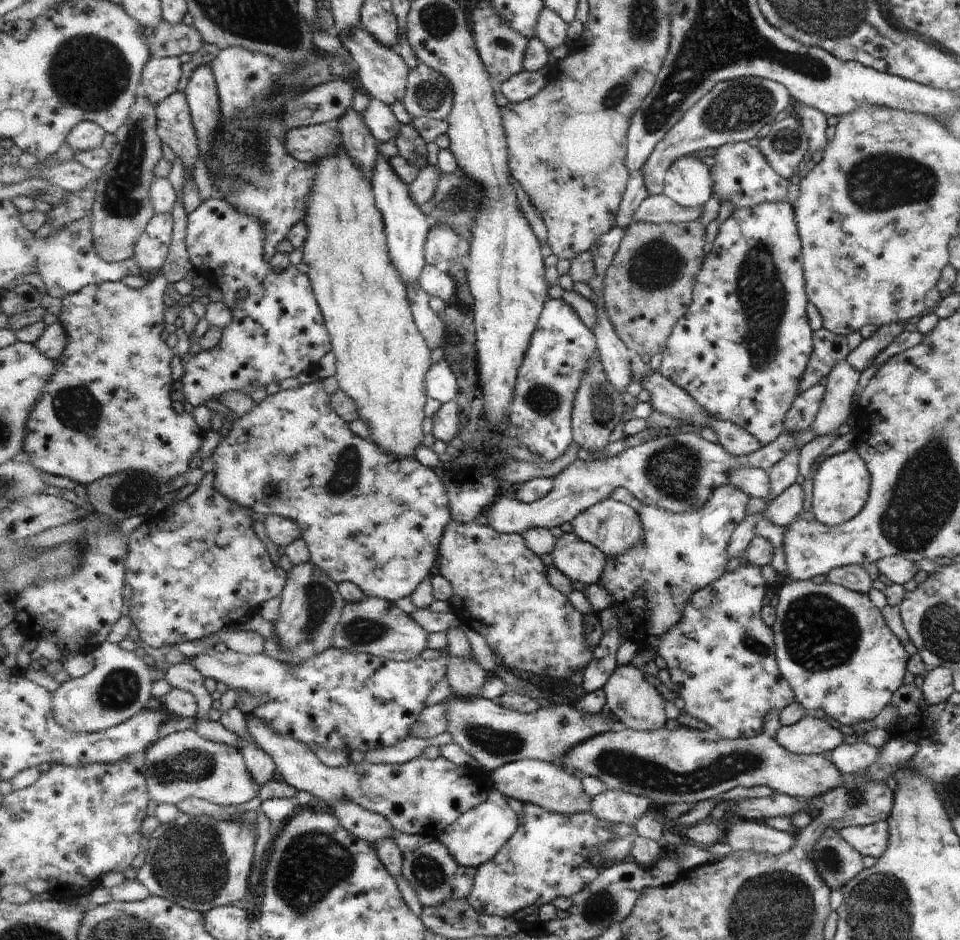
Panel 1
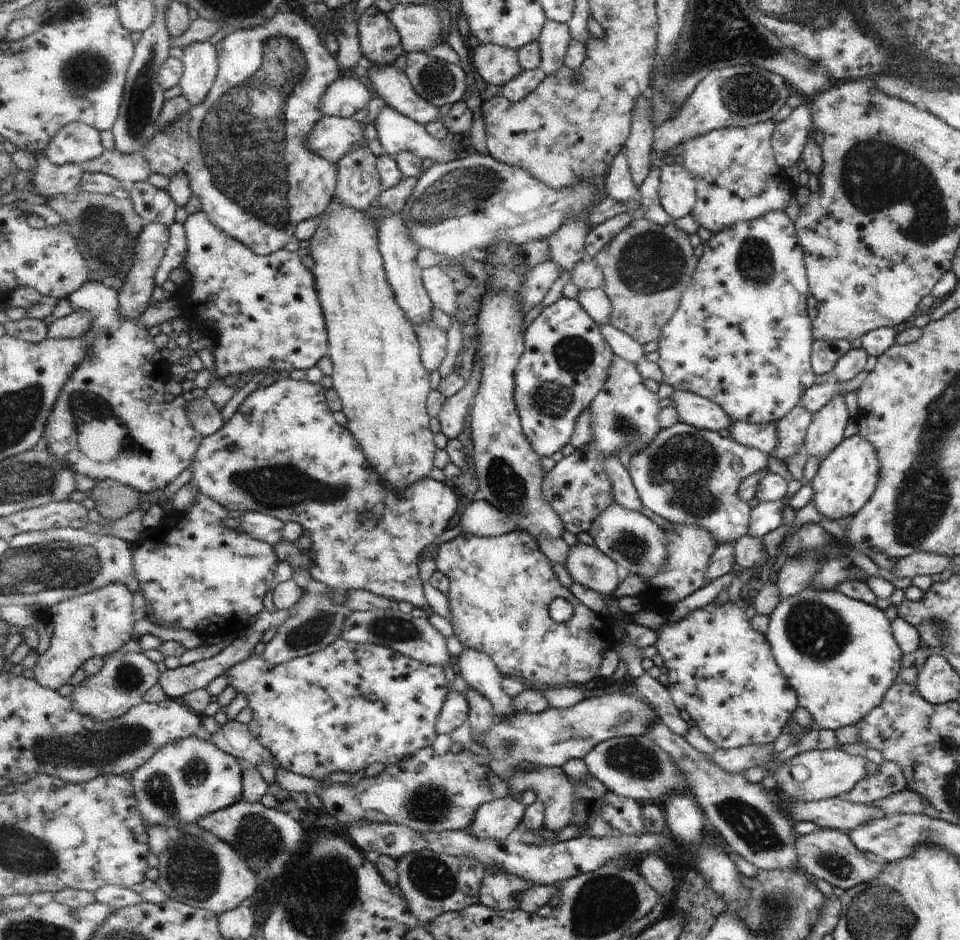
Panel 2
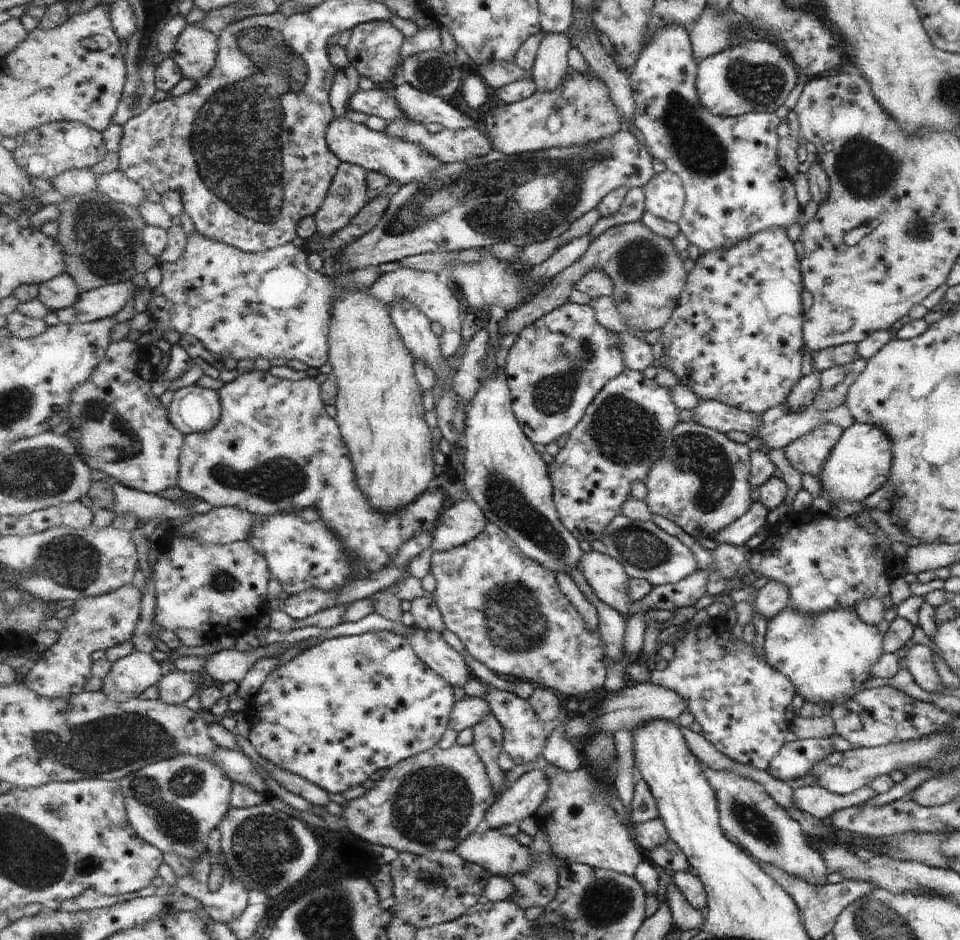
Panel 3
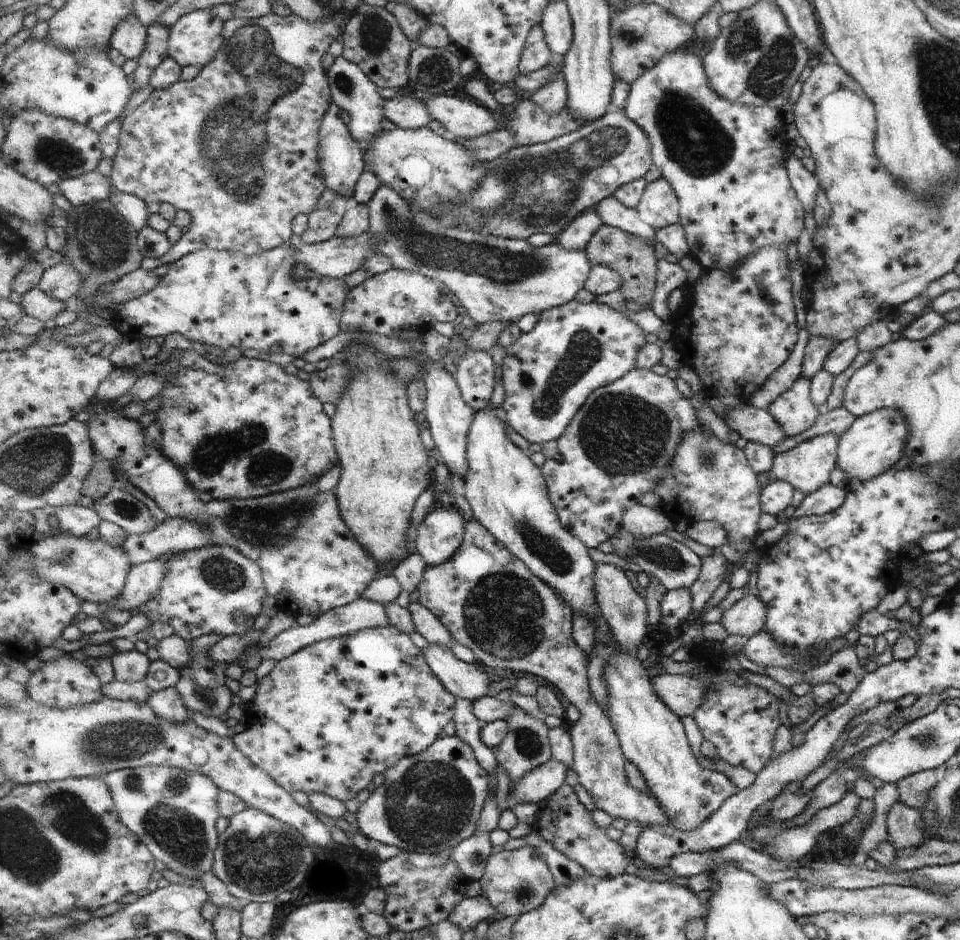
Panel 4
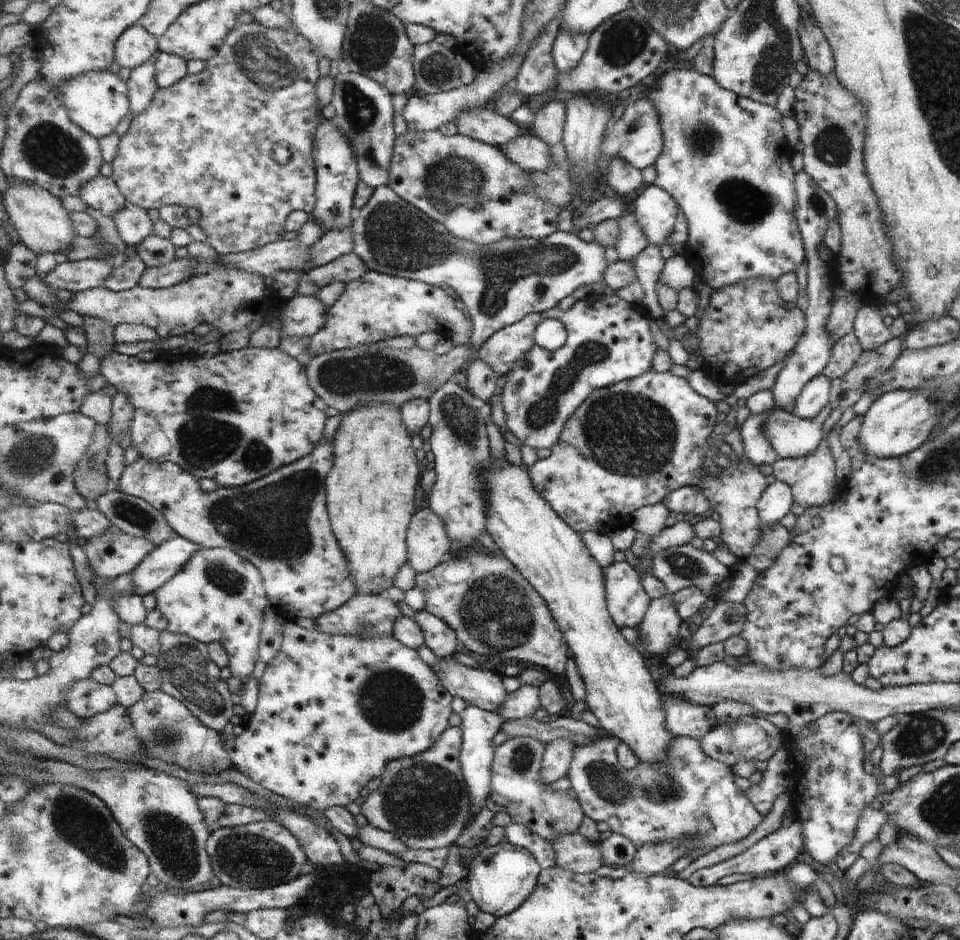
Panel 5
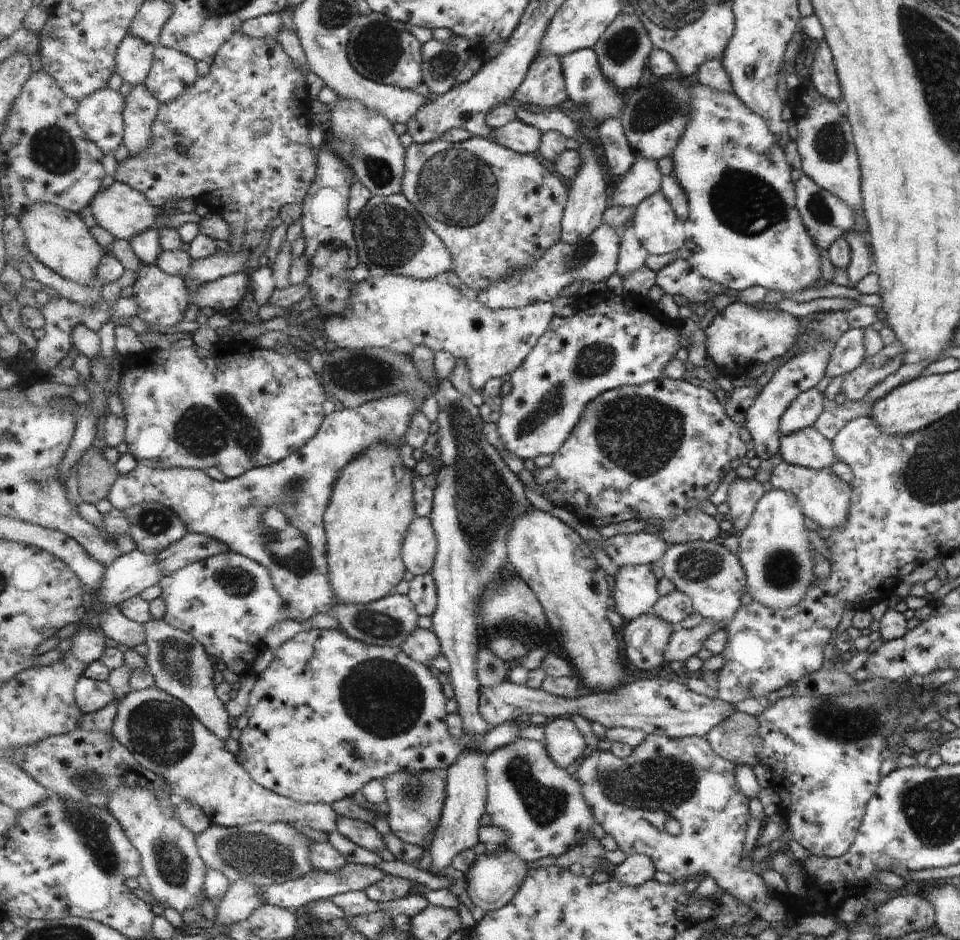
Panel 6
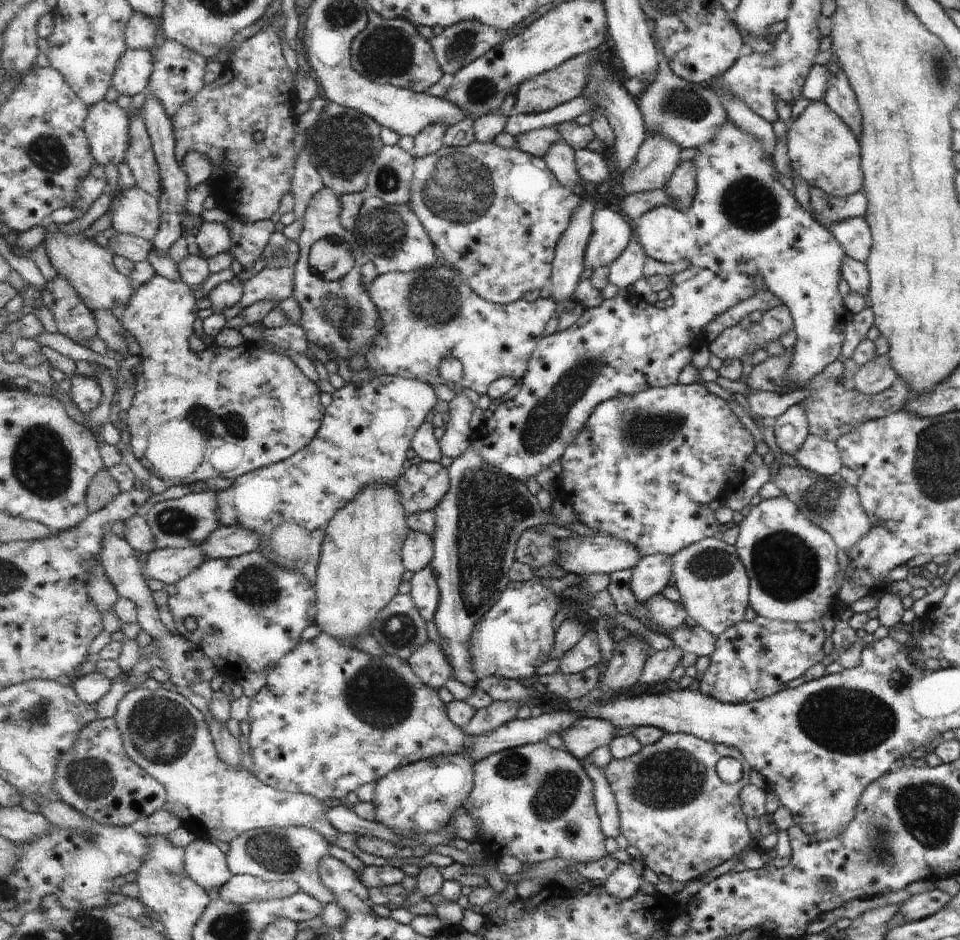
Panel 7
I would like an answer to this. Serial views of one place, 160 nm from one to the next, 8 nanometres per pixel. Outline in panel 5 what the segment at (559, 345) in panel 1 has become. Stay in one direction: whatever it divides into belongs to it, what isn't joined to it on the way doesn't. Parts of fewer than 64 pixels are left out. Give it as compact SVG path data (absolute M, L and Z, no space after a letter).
M595 294L582 301L576 301L567 310L555 307L543 313L545 319L561 321L568 332L565 346L556 351L545 350L537 343L533 345L526 358L516 362L513 369L505 375L505 383L501 396L501 404L506 412L508 430L523 444L531 448L548 448L551 450L562 437L566 422L577 412L578 408L597 389L609 388L621 381L628 381L649 372L653 366L655 353L659 348L655 345L649 314L641 305L631 304L611 295Z

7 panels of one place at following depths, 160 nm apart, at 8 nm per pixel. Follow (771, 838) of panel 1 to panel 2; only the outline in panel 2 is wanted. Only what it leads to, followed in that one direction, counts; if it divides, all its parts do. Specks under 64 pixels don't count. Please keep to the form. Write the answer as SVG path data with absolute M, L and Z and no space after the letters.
M817 829L806 835L798 835L794 838L793 848L799 867L815 878L824 880L829 886L839 890L850 889L862 882L870 881L880 873L883 861L871 862L865 858L864 852L857 850L850 838L843 831L835 829Z

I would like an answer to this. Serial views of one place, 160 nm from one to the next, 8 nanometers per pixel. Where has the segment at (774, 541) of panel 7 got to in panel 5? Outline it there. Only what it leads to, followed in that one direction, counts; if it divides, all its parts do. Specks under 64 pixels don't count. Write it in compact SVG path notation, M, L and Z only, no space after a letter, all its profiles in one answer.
M770 480L770 485L758 502L758 511L762 518L763 528L779 523L779 519L789 512L793 499L793 492L786 483Z

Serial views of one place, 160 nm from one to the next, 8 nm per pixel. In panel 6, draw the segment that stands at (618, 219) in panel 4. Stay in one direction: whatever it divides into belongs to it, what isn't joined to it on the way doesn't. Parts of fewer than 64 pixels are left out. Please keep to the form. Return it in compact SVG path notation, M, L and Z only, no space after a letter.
M631 225L622 230L621 238L617 275L622 278L636 273L640 268L645 267L650 252L637 238L635 227Z

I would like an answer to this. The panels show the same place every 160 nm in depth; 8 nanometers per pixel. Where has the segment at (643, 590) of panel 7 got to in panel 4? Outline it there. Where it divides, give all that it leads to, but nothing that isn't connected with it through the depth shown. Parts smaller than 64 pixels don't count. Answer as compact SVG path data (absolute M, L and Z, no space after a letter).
M599 563L595 571L596 598L600 611L612 626L612 633L618 640L621 649L630 653L632 657L639 658L639 646L643 638L647 636L648 606L646 599L637 594L633 584L629 582L629 576L616 565Z

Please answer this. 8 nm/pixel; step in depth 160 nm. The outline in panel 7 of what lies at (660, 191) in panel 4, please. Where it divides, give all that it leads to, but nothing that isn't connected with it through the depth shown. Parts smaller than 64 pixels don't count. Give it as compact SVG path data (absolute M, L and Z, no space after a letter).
M669 205L660 206L642 214L633 221L633 229L639 242L649 257L664 263L676 263L681 258L688 258L691 247L695 246L695 226L691 218L683 211Z

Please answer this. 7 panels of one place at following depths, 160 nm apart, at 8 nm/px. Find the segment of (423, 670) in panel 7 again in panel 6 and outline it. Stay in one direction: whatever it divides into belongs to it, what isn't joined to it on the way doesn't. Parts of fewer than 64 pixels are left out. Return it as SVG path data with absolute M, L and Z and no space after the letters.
M417 628L400 647L411 658L428 667L442 653L439 637L434 630Z

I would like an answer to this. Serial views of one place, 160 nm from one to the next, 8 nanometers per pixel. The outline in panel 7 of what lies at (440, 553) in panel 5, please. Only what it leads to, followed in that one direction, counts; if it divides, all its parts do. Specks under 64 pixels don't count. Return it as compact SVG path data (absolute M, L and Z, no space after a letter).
M411 531L402 548L406 570L414 573L427 568L434 557L434 540L424 532Z

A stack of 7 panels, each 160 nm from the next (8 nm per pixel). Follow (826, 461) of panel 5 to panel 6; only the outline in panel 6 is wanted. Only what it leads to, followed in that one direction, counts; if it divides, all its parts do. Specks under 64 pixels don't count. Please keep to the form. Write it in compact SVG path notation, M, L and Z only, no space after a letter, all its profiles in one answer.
M782 462L771 471L768 488L789 491L799 499L802 510L819 527L834 529L844 521L850 502L850 486L839 479L829 467L810 469Z

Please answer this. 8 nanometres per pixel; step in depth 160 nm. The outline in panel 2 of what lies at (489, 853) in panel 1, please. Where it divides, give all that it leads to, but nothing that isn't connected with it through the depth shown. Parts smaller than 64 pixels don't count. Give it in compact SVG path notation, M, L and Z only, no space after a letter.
M513 795L482 804L468 829L480 839L506 839L515 836L515 828L525 818L525 807Z

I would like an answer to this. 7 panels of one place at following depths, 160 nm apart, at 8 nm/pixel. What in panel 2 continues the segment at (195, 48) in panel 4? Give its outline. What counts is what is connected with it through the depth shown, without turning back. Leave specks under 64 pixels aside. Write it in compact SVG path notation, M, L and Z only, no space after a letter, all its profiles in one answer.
M209 42L195 43L183 49L182 94L194 107L208 98L219 72L218 50Z

